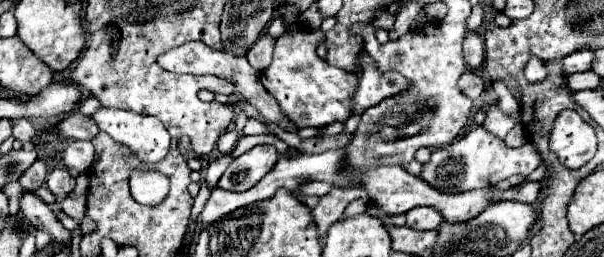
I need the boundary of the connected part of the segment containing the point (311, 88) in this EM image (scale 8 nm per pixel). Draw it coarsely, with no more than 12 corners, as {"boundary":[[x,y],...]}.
{"boundary":[[321,30],[285,32],[265,89],[299,128],[347,122],[359,78],[327,64]]}

